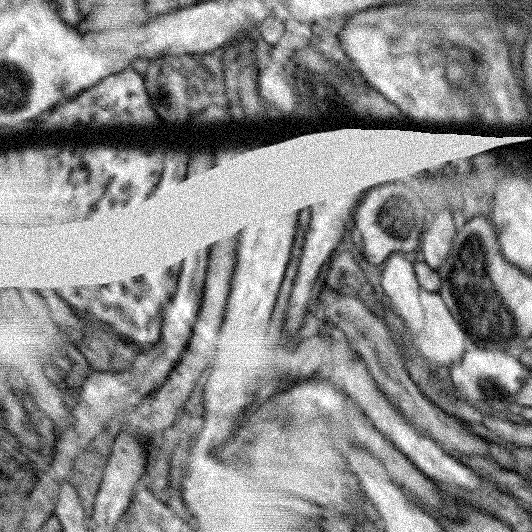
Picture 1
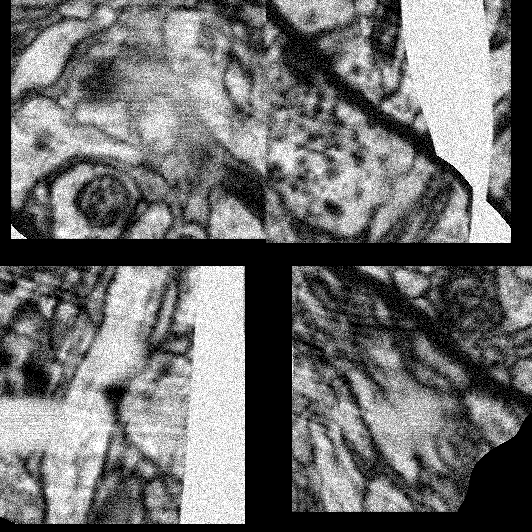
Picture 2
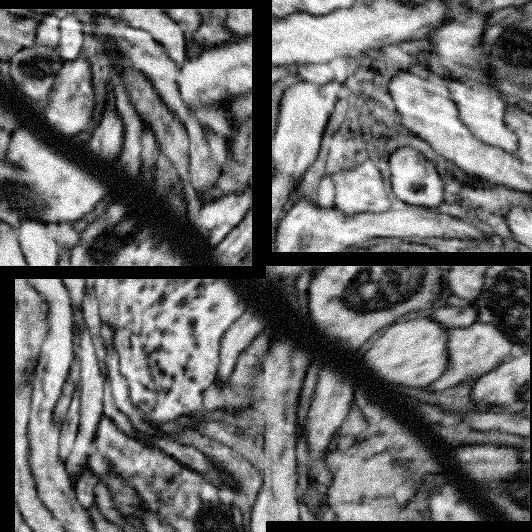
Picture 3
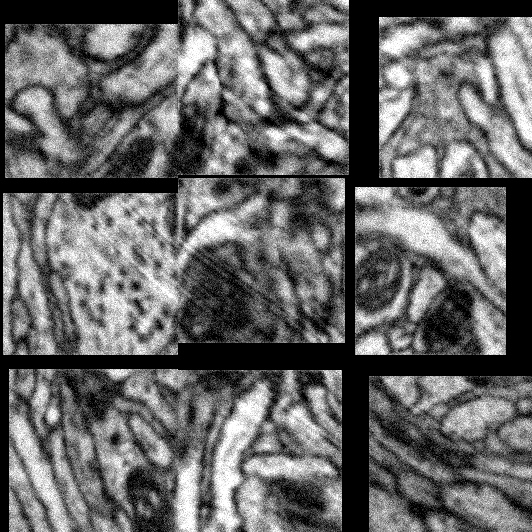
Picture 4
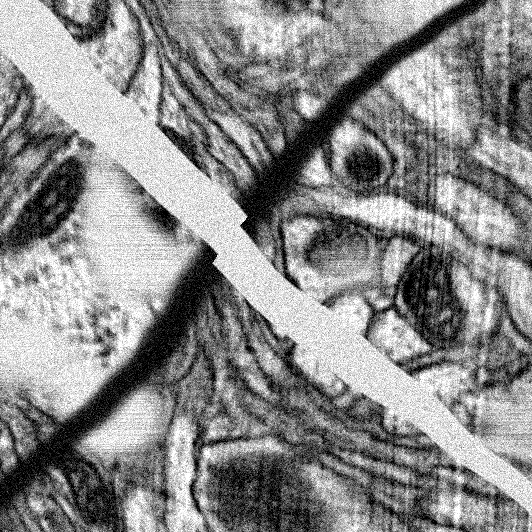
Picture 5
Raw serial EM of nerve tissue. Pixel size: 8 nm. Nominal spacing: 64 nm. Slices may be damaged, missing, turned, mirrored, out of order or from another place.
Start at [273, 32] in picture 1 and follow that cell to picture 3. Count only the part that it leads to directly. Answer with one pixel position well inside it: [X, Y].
[315, 73]

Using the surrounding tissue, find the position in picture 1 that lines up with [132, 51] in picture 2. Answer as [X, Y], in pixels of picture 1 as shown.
[339, 79]

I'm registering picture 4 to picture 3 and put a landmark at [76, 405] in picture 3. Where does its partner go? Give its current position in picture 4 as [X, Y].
[26, 336]

